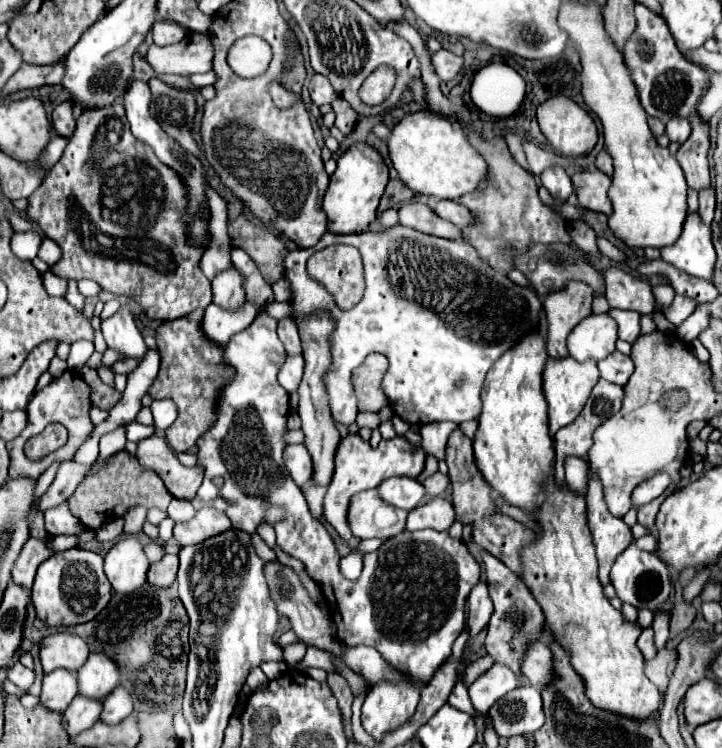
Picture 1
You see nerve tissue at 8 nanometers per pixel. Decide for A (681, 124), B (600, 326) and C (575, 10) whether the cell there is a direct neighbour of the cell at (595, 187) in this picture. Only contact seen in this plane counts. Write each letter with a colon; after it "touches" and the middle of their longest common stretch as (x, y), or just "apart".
A: apart
B: apart
C: touches (609, 197)

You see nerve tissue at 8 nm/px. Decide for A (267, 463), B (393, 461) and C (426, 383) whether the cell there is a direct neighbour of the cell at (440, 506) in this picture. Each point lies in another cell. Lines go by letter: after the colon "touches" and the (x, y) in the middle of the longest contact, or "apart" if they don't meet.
A: touches (427, 528)
B: apart
C: apart

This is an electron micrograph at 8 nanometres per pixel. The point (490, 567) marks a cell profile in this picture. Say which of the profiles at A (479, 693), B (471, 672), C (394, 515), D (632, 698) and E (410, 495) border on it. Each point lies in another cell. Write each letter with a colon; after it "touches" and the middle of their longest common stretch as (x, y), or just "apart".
A: touches (507, 666)
B: touches (492, 657)
C: apart
D: touches (534, 598)
E: apart

